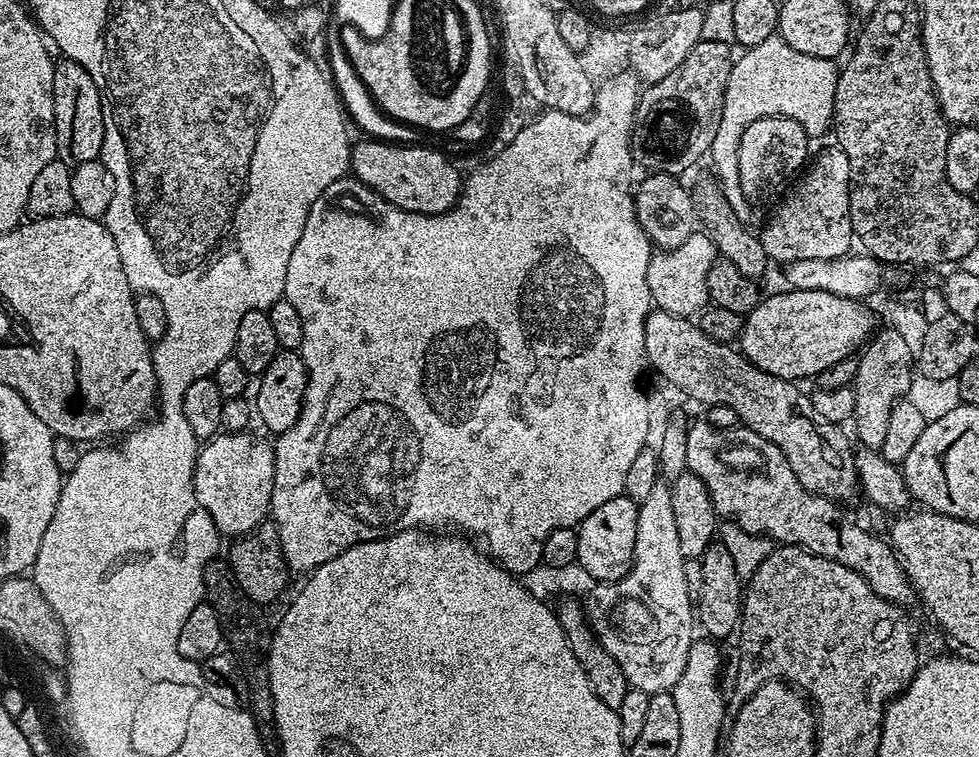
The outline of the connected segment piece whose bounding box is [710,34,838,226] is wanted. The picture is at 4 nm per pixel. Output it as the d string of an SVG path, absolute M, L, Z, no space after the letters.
M780 35L766 38L766 42L758 42L758 46L741 51L735 57L730 70L730 82L726 86L726 102L722 106L722 122L718 126L718 134L714 134L710 161L714 171L714 179L719 184L721 194L730 204L730 208L744 226L751 225L753 205L749 204L746 194L742 194L742 178L738 174L738 146L742 142L742 134L746 126L764 116L785 116L802 126L809 138L816 138L824 131L829 131L834 110L834 94L836 93L836 77L838 64L835 59L823 60L810 54L802 54L794 50Z

